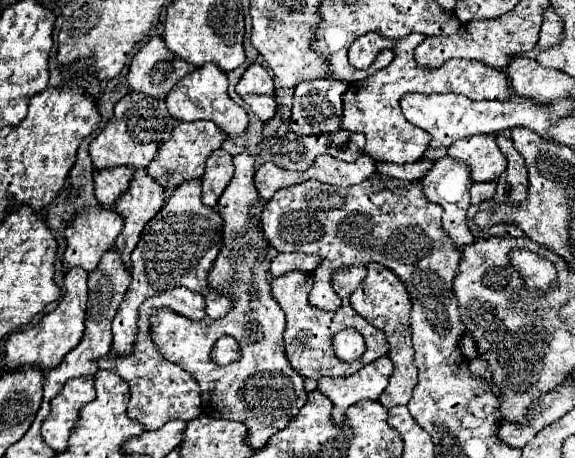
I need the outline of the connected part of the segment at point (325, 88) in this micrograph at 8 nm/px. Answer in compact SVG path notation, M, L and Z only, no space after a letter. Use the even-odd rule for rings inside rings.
M320 78L300 82L294 92L294 106L290 114L290 130L298 136L312 136L312 134L334 134L342 128L342 94L346 92L348 82Z

